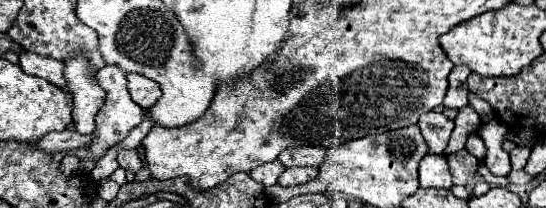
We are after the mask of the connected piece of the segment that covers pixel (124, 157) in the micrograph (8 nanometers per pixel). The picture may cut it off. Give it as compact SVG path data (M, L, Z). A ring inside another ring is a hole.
M119 149L117 151L117 163L119 163L119 167L135 171L135 173L141 169L141 159L139 159L135 149Z

